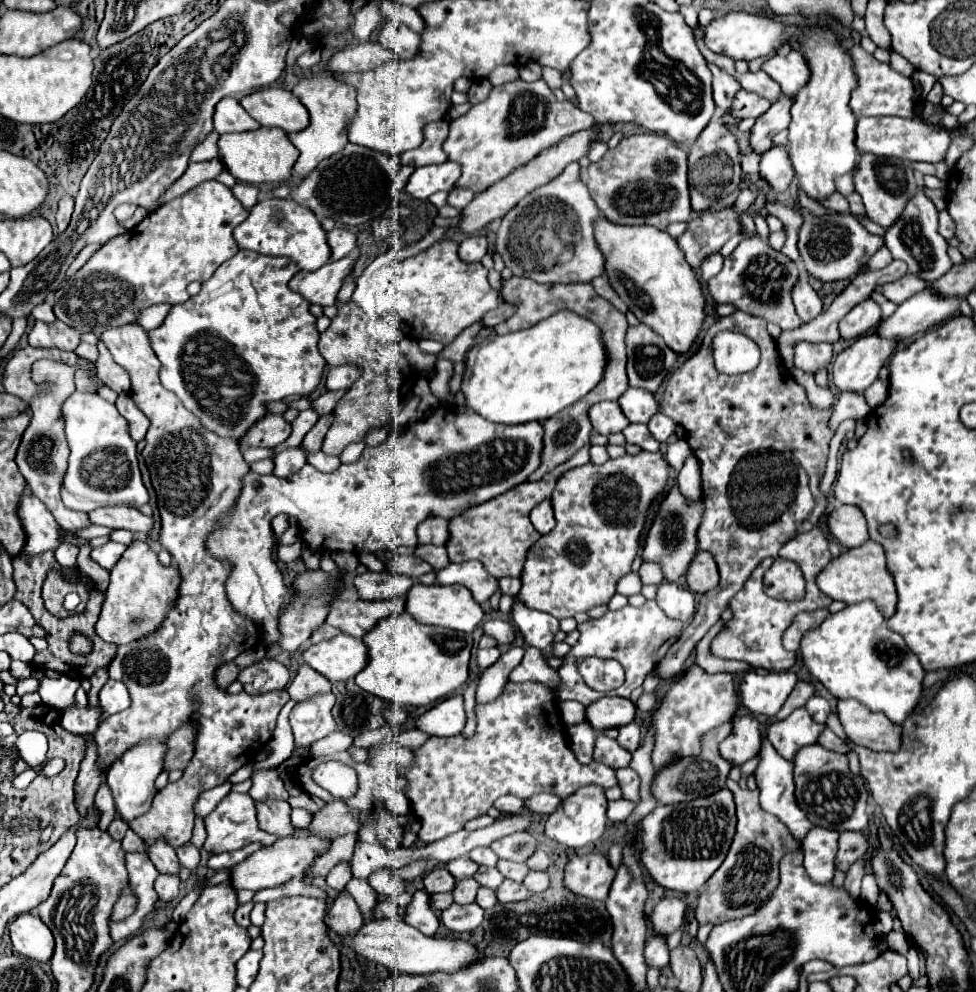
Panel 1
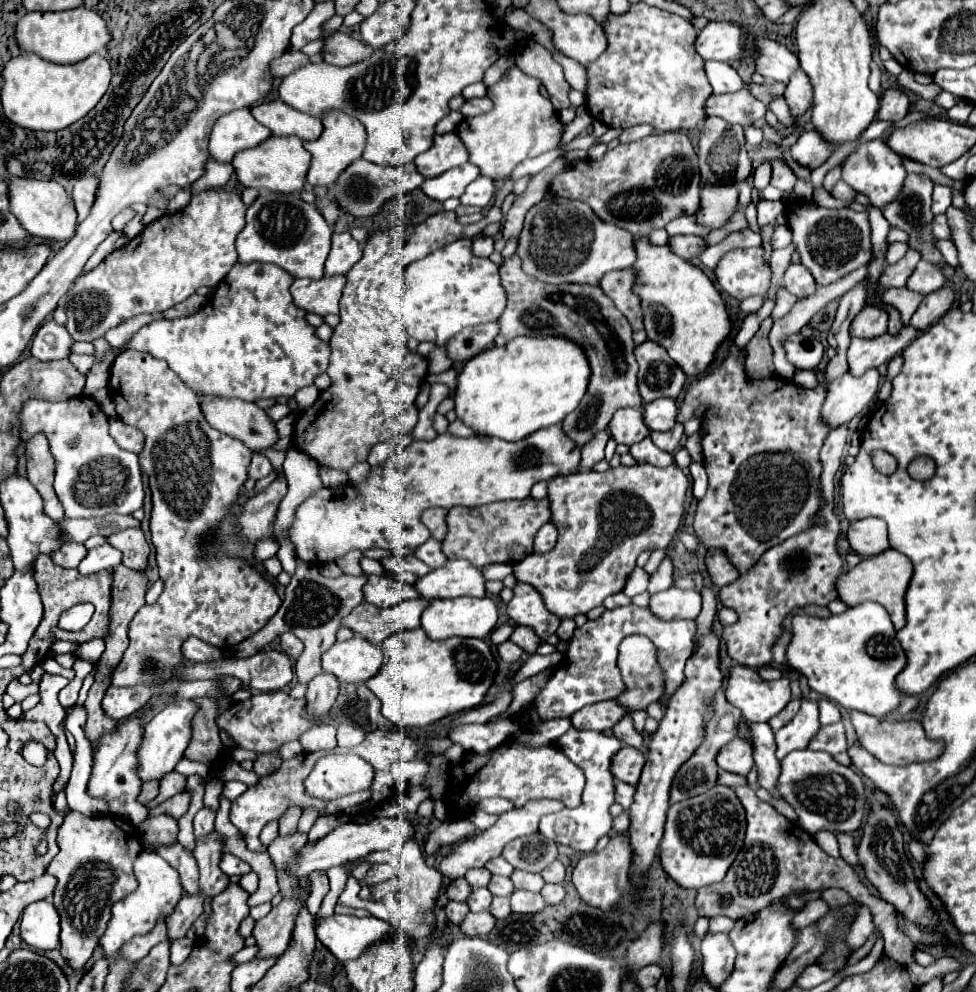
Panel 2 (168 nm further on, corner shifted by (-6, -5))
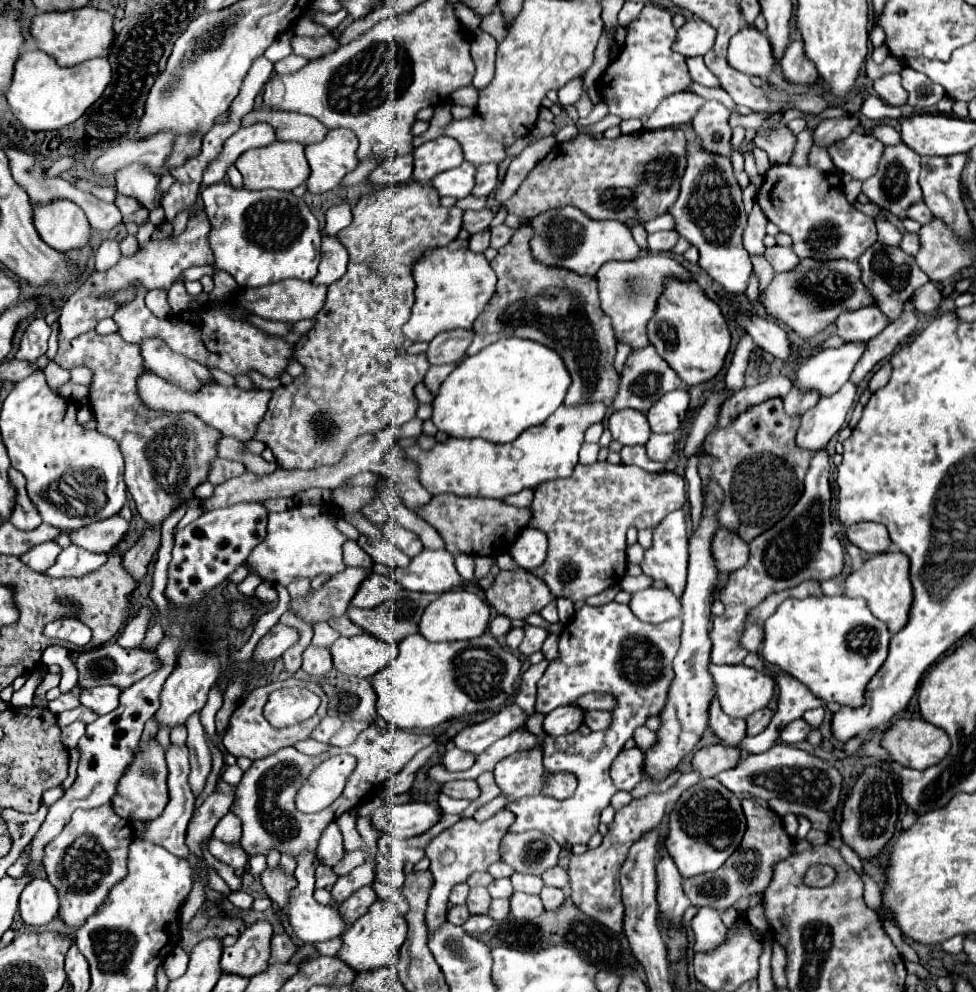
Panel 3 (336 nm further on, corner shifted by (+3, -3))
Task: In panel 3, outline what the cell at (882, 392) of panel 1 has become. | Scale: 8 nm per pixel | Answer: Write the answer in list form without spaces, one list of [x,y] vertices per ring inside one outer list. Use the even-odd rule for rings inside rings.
[[[883,364],[883,366],[871,376],[871,380],[869,380],[869,388],[871,388],[871,392],[883,388],[883,386],[889,382],[889,378],[891,378],[891,364]]]

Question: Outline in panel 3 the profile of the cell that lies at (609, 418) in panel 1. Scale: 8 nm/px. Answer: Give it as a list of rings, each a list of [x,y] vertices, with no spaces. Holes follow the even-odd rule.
[[[619,410],[613,412],[609,418],[609,430],[613,434],[613,440],[619,440],[621,444],[647,444],[651,430],[647,416],[639,410]]]

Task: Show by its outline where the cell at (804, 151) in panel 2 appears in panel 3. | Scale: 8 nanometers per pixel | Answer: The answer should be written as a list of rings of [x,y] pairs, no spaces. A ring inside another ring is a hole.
[[[855,114],[823,120],[823,122],[815,128],[815,144],[829,146],[829,144],[835,142],[835,140],[843,140],[843,138],[847,138],[851,132],[855,132],[855,128],[857,128],[859,124],[861,124],[861,120],[859,120],[859,116],[855,116]]]

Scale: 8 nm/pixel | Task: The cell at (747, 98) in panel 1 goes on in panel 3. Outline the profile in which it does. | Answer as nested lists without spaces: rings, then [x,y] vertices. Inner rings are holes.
[[[677,92],[661,100],[649,120],[643,124],[645,130],[661,130],[679,124],[687,124],[693,120],[695,112],[703,106],[703,98],[691,92]]]

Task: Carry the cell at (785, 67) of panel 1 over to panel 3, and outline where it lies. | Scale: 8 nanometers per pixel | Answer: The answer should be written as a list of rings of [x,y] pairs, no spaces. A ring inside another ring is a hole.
[[[743,26],[729,44],[727,62],[731,68],[747,74],[767,78],[771,72],[771,44],[765,34],[753,26]]]

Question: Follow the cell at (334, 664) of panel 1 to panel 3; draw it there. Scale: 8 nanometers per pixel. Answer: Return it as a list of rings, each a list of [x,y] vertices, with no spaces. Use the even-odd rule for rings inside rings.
[[[371,634],[337,638],[331,646],[333,666],[347,676],[373,676],[397,654],[397,644],[383,642]]]

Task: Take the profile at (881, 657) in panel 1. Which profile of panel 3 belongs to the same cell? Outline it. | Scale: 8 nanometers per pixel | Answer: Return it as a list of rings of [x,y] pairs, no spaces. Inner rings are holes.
[[[843,594],[841,596],[807,596],[803,600],[787,598],[777,608],[777,612],[765,620],[763,634],[765,634],[763,644],[759,650],[763,660],[797,678],[821,700],[837,702],[843,706],[863,704],[865,686],[881,668],[881,664],[887,660],[887,646],[891,640],[887,624],[877,620],[871,614],[863,598],[849,598]]]

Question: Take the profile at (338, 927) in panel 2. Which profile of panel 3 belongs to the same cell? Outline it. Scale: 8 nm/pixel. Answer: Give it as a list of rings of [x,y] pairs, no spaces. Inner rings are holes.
[[[303,852],[303,856],[297,858],[297,870],[295,870],[295,878],[297,878],[297,886],[289,892],[289,902],[285,906],[287,912],[287,922],[291,926],[291,930],[295,932],[295,936],[303,942],[323,942],[327,938],[335,938],[345,934],[347,924],[343,922],[341,914],[337,910],[333,910],[331,906],[323,906],[319,902],[315,902],[313,898],[313,888],[315,888],[315,868],[317,868],[319,860],[311,854],[311,852]]]

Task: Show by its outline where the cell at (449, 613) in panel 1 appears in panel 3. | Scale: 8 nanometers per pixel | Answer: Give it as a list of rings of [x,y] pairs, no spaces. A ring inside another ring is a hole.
[[[469,590],[461,592],[445,592],[441,598],[431,602],[421,618],[419,632],[429,640],[429,642],[455,642],[455,640],[471,640],[479,638],[487,626],[489,626],[489,606],[487,602]]]

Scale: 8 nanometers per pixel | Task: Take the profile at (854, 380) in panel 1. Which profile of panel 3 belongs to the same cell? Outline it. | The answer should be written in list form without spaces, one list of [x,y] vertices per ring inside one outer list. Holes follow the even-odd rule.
[[[847,382],[839,392],[835,392],[835,396],[819,400],[817,406],[801,418],[801,426],[797,430],[797,446],[811,452],[823,450],[845,424],[847,412],[855,402],[855,394],[855,384]]]

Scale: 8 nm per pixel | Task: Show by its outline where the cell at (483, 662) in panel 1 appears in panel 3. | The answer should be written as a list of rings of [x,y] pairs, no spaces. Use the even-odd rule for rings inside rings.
[[[511,628],[511,630],[509,630],[509,634],[505,636],[505,642],[507,642],[507,646],[515,652],[515,650],[517,650],[517,646],[521,644],[523,636],[525,636],[525,630],[523,630],[523,628]]]

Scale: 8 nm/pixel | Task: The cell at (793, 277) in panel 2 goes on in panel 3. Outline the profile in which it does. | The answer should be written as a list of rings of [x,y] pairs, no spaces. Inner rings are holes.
[[[773,246],[765,250],[765,258],[767,262],[775,268],[775,272],[787,272],[791,268],[795,268],[795,264],[799,264],[799,256],[793,252],[791,246]]]

